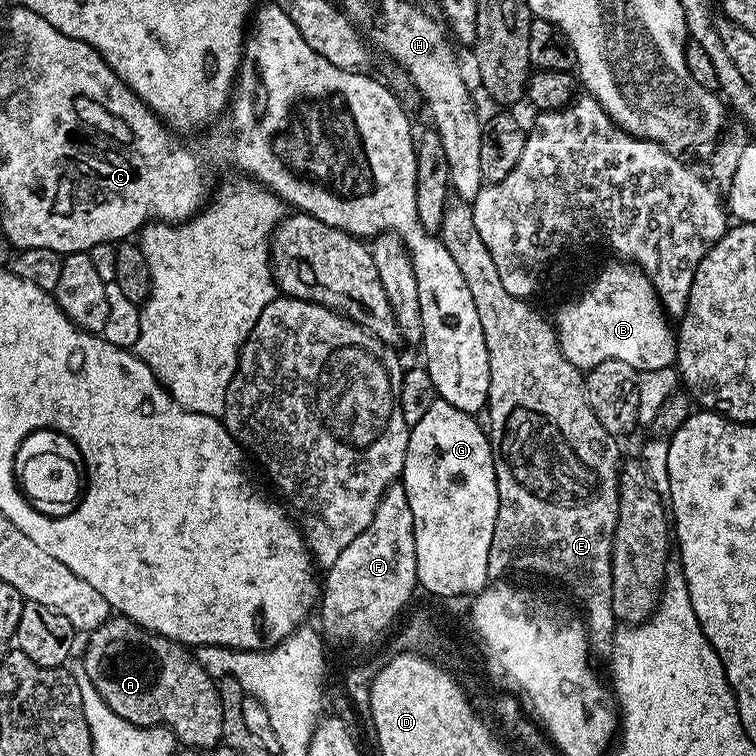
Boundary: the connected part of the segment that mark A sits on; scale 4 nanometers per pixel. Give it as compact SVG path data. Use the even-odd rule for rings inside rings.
M116 614L98 626L87 637L88 653L84 656L84 668L92 672L96 679L95 691L109 704L109 708L124 716L138 727L164 725L175 734L184 748L211 750L224 739L224 719L222 706L225 697L216 689L217 681L200 667L195 655L185 645L177 644L159 636L157 632L147 632L140 624Z

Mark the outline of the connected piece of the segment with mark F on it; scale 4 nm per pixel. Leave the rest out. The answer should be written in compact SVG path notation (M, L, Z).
M403 483L392 484L384 491L370 526L366 526L366 530L338 554L334 566L326 569L325 576L328 577L322 580L319 627L329 641L372 644L395 622L396 615L407 606L412 591L418 588L414 514L410 514L410 502Z

